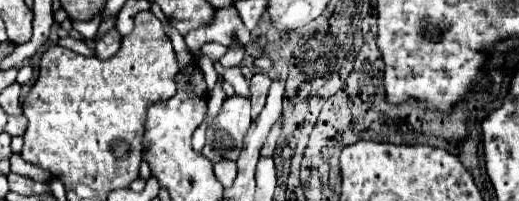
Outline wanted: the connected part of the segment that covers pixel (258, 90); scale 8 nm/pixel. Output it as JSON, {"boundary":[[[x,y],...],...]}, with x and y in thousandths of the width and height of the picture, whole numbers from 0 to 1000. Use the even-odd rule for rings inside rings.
{"boundary":[[[495,363],[484,383],[480,403],[480,443],[484,443],[484,532],[487,532],[487,592],[503,562],[507,522],[511,522],[511,483],[514,483],[514,443],[522,423],[522,383],[514,383],[511,363]]]}

